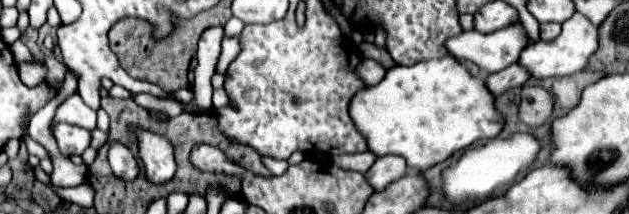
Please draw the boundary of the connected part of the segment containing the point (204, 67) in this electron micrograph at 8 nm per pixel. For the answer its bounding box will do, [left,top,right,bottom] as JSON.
[183,28,223,110]

